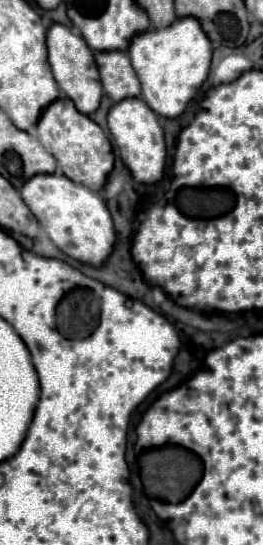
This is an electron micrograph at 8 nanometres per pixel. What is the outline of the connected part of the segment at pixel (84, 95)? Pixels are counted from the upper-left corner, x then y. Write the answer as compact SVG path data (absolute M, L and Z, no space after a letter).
M53 24L47 32L47 50L49 50L49 64L59 88L65 92L67 98L75 102L79 112L93 114L99 108L103 88L101 88L101 80L99 80L99 72L97 72L97 64L91 48L85 44L81 36L73 34L71 28L63 24Z

